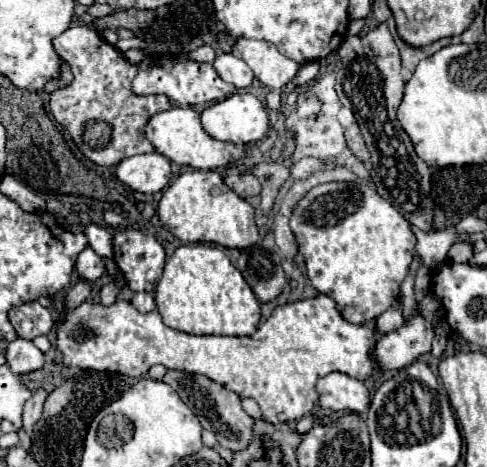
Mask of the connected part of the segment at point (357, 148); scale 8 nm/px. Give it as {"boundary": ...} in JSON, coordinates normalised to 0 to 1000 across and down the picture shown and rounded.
{"boundary":[[[725,266],[721,274],[713,274],[708,283],[708,296],[713,296],[713,313],[721,317],[721,325],[741,343],[741,347],[758,347],[762,343],[762,330],[749,313],[749,300],[745,300],[745,287],[737,278],[733,266]]]}

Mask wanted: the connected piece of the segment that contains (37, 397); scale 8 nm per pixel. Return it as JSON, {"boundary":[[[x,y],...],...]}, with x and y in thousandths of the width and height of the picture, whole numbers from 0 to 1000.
{"boundary":[[[76,835],[76,839],[64,848],[64,857],[55,857],[55,865],[51,865],[47,921],[51,921],[60,934],[68,929],[68,916],[72,916],[72,908],[76,908],[80,895],[84,895],[84,878],[88,878],[92,848],[97,848],[92,835]]]}

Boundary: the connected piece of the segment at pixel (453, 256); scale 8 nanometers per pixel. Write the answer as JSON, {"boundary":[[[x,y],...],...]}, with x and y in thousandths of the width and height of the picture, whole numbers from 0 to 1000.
{"boundary":[[[934,522],[922,544],[918,544],[918,561],[926,565],[938,565],[938,561],[963,561],[967,552],[967,535],[959,522]]]}

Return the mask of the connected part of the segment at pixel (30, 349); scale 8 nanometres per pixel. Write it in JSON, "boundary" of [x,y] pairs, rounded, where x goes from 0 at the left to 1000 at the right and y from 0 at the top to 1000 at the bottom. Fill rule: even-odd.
{"boundary":[[[35,724],[10,749],[14,779],[31,801],[60,801],[88,784],[88,754],[60,728]]]}

